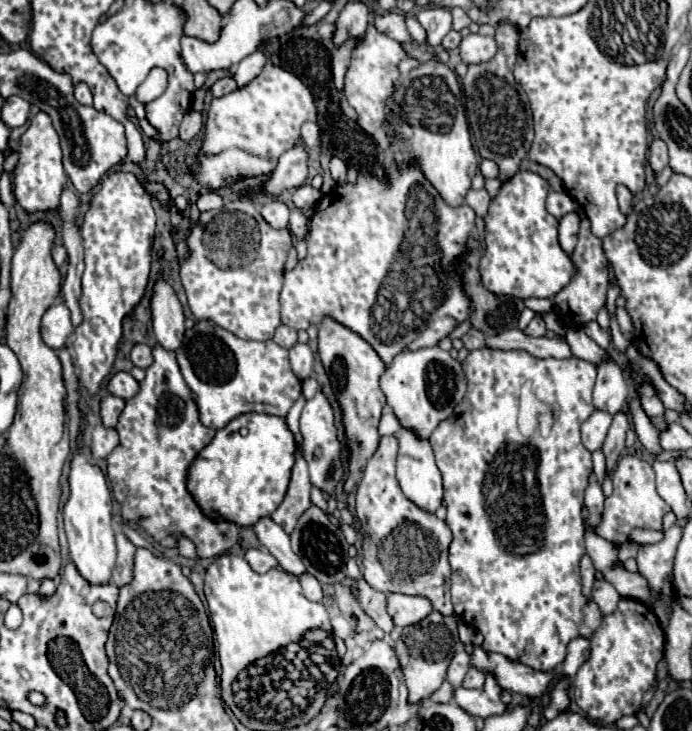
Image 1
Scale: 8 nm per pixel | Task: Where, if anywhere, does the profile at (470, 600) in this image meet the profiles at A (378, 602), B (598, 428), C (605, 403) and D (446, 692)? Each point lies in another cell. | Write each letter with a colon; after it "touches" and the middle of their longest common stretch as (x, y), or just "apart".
A: apart
B: touches (579, 432)
C: touches (593, 388)
D: apart

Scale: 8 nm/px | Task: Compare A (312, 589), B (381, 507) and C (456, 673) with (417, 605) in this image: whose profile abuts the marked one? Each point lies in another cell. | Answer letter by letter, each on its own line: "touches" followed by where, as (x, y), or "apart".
A: apart
B: touches (413, 595)
C: apart

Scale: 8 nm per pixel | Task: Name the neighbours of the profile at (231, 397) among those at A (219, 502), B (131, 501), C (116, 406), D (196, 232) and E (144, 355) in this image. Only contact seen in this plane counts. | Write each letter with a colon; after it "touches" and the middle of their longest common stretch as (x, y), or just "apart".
A: touches (250, 412)
B: touches (193, 395)
C: apart
D: touches (233, 333)
E: apart

